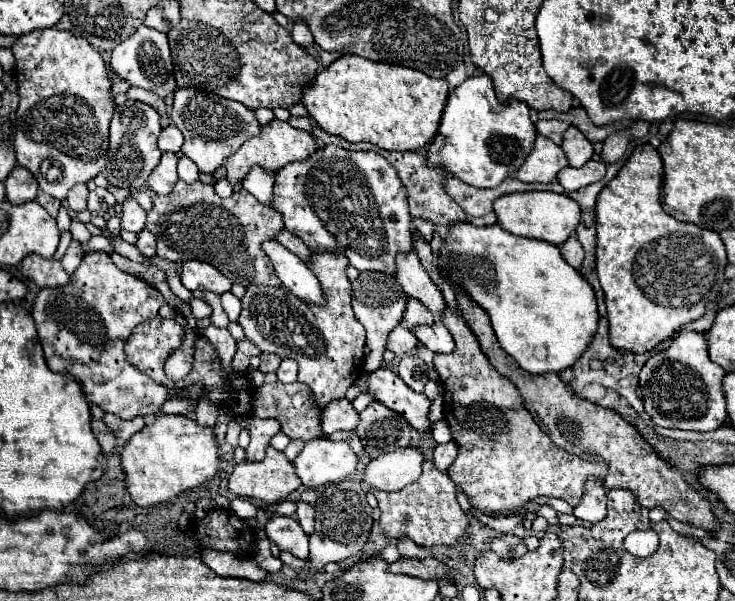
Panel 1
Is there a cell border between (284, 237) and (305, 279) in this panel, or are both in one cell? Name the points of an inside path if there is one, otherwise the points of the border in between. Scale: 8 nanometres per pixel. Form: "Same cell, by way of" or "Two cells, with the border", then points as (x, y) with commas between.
Two cells, with the border (277, 240), (278, 243), (281, 243), (287, 250), (297, 255), (309, 266)

